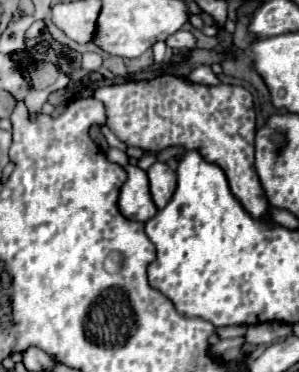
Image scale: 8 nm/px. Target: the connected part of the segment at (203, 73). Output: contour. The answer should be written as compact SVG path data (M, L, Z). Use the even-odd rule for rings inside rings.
M201 65L201 67L193 69L193 73L189 75L189 81L193 81L193 83L205 83L205 85L217 85L219 83L217 75L211 71L209 65Z

